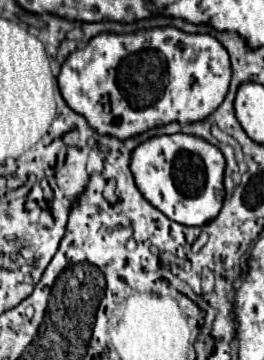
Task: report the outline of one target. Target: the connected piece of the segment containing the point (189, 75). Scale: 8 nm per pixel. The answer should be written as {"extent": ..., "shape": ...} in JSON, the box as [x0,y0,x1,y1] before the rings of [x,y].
{"extent":[58,27,230,139],"shape":[[[176,27],[142,29],[134,33],[100,33],[86,47],[76,49],[62,63],[58,85],[64,101],[86,117],[100,135],[128,139],[172,121],[194,123],[206,119],[226,97],[230,85],[230,59],[224,45],[208,33],[184,33]]]}

